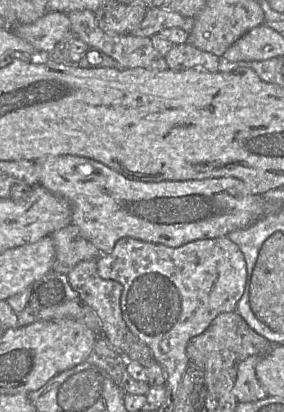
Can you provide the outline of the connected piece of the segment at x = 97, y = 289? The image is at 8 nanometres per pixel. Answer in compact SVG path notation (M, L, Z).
M97 259L79 262L67 276L71 287L78 293L79 298L89 305L101 320L103 337L115 350L122 352L125 335L128 332L121 310L122 285L117 281L106 280L99 276Z

